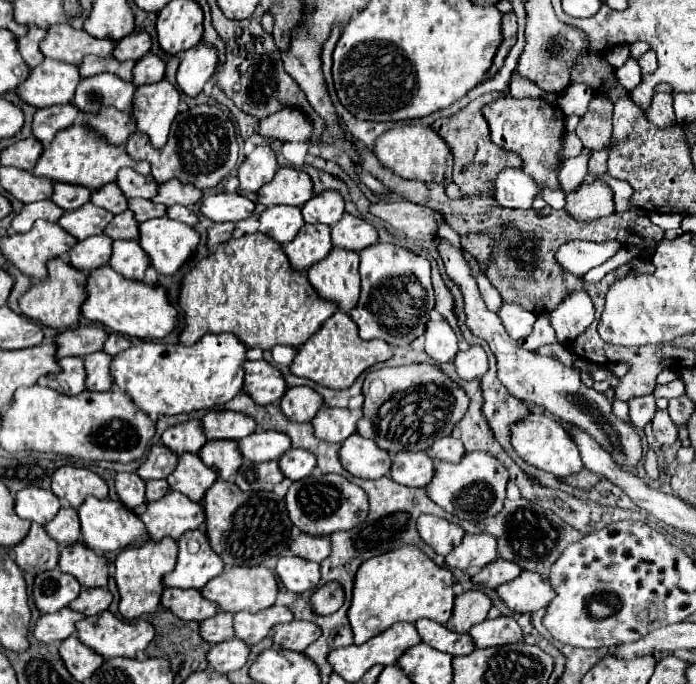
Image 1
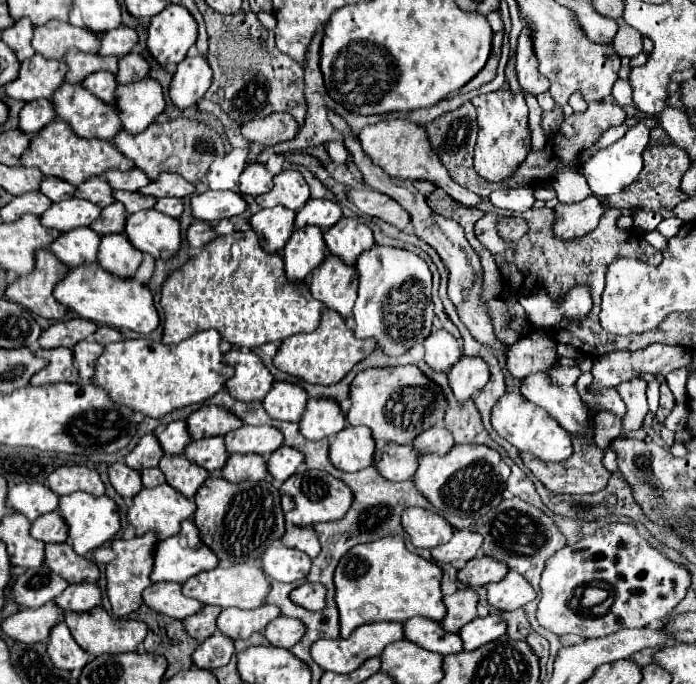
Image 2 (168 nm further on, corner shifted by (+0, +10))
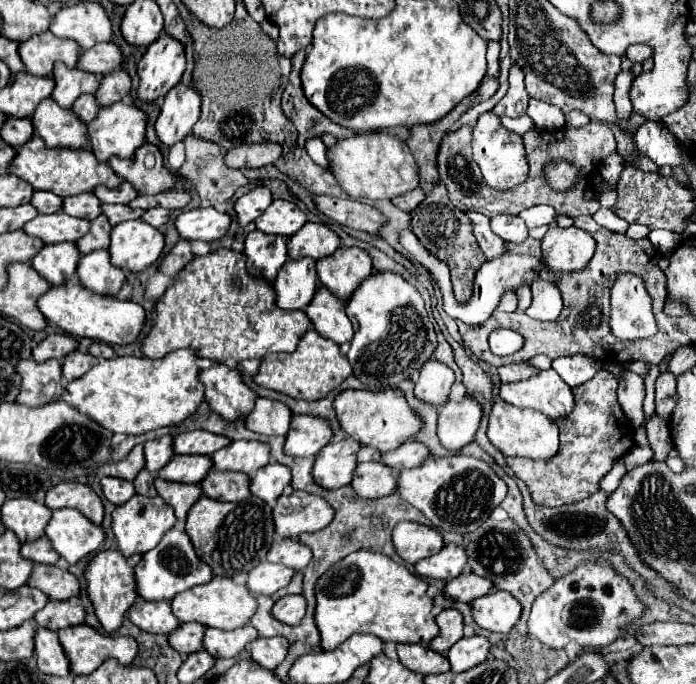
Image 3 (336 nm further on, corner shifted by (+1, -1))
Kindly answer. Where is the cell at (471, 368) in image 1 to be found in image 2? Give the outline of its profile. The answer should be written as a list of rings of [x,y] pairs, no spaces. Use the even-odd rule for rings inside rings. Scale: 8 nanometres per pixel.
[[[462,357],[454,369],[448,373],[450,389],[460,405],[474,399],[490,379],[488,365],[480,357]]]

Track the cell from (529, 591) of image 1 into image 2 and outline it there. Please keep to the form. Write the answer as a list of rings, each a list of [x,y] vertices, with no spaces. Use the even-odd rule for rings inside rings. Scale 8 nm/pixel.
[[[508,571],[502,581],[486,585],[486,589],[488,603],[498,611],[516,611],[536,597],[534,589],[530,589],[530,583],[514,571]]]

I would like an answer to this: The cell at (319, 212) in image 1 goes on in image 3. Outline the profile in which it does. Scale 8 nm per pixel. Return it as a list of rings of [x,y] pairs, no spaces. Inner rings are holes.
[[[307,222],[287,242],[291,258],[311,256],[315,260],[333,254],[339,246],[341,246],[339,236],[323,222]]]

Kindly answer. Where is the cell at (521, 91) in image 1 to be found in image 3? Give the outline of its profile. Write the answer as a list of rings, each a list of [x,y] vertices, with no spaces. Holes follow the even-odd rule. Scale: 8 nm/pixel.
[[[523,114],[523,116],[519,116],[519,118],[501,118],[501,122],[503,122],[503,126],[505,126],[507,130],[511,130],[511,132],[515,132],[515,134],[527,134],[529,130],[535,128],[533,120],[531,120],[527,114]]]

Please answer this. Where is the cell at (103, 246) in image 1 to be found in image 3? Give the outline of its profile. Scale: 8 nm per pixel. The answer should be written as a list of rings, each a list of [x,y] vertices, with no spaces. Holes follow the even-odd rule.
[[[59,242],[45,246],[33,260],[31,266],[45,276],[53,286],[63,284],[65,280],[77,280],[77,264],[81,254],[77,252],[75,242]]]

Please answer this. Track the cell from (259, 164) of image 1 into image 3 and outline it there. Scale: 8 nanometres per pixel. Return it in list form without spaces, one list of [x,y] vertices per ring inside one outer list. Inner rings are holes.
[[[255,186],[247,194],[243,194],[235,202],[235,212],[237,212],[239,224],[245,226],[245,224],[253,222],[271,202],[273,202],[273,196],[271,196],[271,190],[267,186]]]

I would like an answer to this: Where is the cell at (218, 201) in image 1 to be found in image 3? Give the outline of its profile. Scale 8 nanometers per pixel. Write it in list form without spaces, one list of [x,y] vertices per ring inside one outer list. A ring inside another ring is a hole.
[[[213,206],[195,208],[179,214],[175,226],[185,240],[219,240],[229,230],[231,216],[227,212],[219,212]]]

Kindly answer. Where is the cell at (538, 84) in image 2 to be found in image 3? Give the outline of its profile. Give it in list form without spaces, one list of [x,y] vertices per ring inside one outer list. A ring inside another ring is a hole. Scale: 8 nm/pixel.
[[[517,64],[511,66],[511,72],[509,72],[509,90],[507,94],[501,98],[501,102],[493,108],[493,112],[497,112],[497,116],[521,116],[527,112],[527,106],[529,106],[529,94],[525,90],[525,84],[523,84],[523,72],[521,68],[517,68]]]

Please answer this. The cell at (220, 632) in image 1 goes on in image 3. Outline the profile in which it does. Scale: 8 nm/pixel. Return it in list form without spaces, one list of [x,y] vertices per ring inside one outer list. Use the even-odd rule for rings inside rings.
[[[189,622],[181,624],[173,634],[169,634],[169,642],[177,652],[187,656],[201,650],[201,636],[205,636],[205,626]]]

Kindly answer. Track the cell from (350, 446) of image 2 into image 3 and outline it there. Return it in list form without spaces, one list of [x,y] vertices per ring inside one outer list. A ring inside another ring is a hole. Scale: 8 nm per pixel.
[[[353,438],[327,444],[317,454],[317,460],[313,466],[315,482],[323,484],[323,488],[341,488],[351,484],[353,472],[357,468],[359,448],[361,444],[357,444]]]

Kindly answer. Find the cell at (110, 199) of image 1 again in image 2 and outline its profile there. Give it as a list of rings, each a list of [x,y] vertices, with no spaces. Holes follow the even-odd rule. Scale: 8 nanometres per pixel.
[[[92,177],[92,179],[84,181],[82,185],[78,185],[74,197],[86,199],[98,207],[106,207],[114,201],[112,189],[110,189],[110,185],[106,185],[106,181],[102,177]]]

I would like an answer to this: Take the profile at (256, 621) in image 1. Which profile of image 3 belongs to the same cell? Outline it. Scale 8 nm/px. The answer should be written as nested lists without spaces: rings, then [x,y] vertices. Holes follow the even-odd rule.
[[[251,624],[231,630],[231,632],[207,628],[205,638],[203,638],[203,648],[209,654],[213,654],[215,658],[231,658],[231,656],[237,656],[239,652],[243,652],[247,648],[247,644],[253,642],[255,638],[259,638],[259,632]]]

